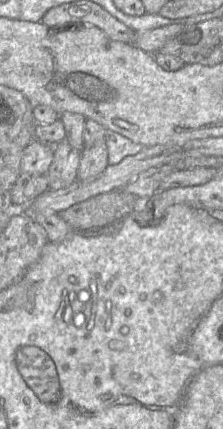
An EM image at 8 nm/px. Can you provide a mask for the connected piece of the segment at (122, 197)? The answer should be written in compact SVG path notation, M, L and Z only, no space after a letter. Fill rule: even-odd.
M113 190L73 204L58 213L74 230L103 228L132 214L138 199L122 190Z

